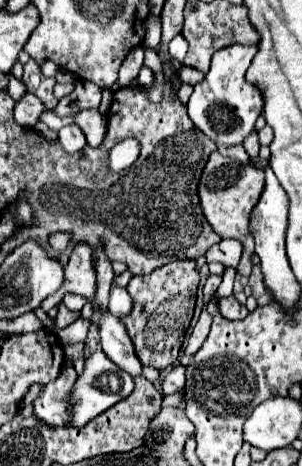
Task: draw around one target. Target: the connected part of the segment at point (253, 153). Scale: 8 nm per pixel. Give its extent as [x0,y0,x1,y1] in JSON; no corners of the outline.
[243,131,259,159]

